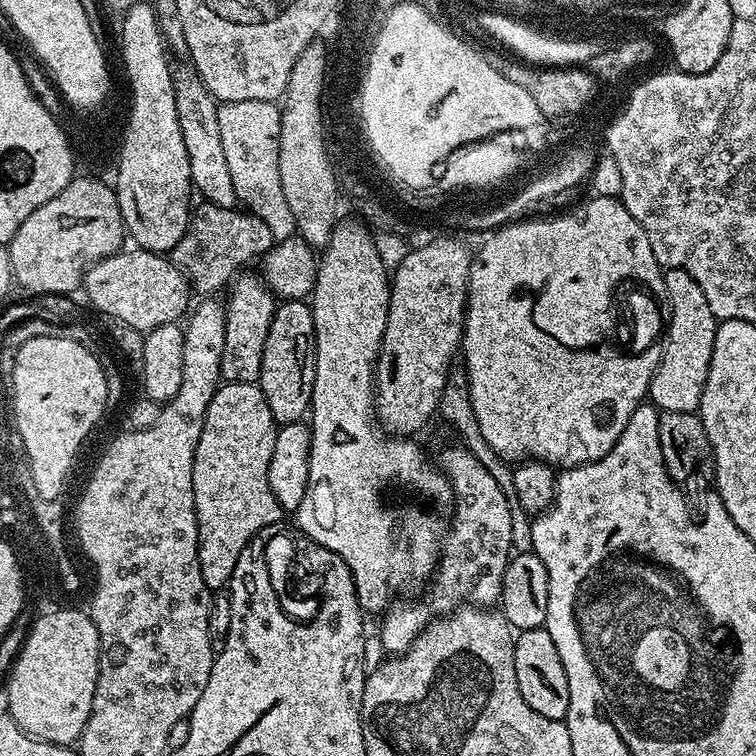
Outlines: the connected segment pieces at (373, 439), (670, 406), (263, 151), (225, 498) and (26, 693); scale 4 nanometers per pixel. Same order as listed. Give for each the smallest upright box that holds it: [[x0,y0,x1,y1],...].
[[294,220,456,614],[647,269,718,413],[218,102,297,241],[194,383,282,590],[7,606,100,746]]

